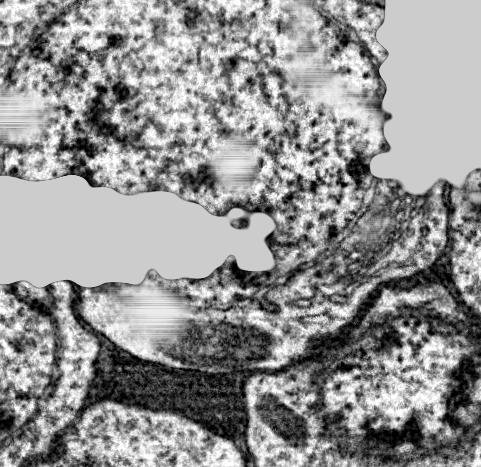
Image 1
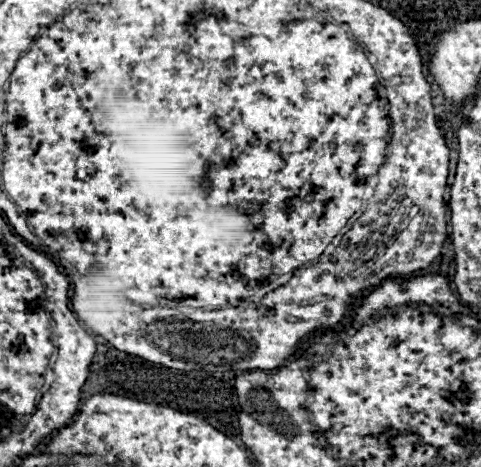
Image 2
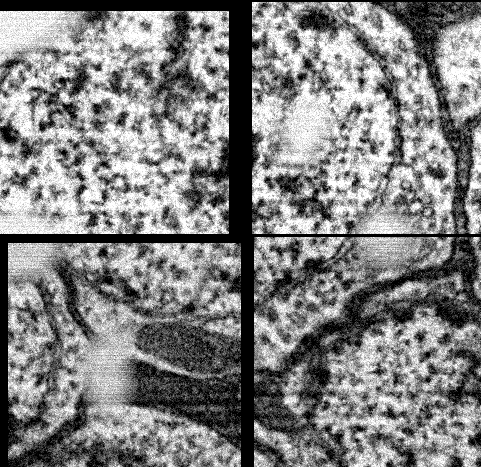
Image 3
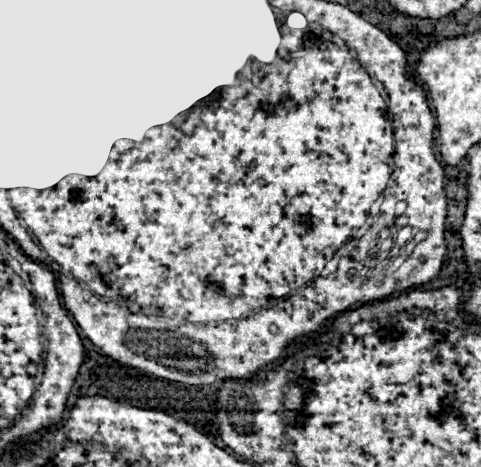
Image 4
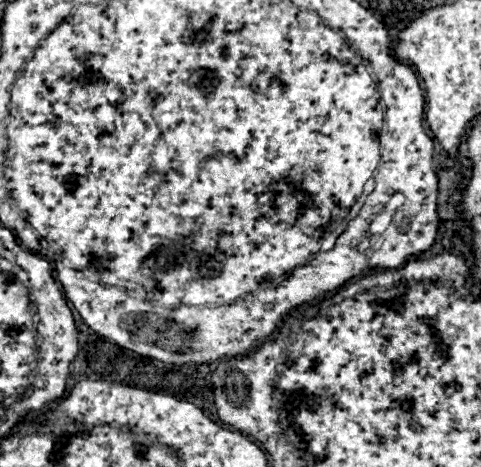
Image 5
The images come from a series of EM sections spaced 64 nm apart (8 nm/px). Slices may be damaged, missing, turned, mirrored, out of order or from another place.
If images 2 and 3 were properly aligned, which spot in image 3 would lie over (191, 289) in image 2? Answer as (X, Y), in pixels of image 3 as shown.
(198, 298)

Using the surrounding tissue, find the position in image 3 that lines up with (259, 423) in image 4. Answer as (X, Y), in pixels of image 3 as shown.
(275, 407)

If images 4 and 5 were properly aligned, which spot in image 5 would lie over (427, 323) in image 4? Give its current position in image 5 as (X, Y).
(426, 298)

